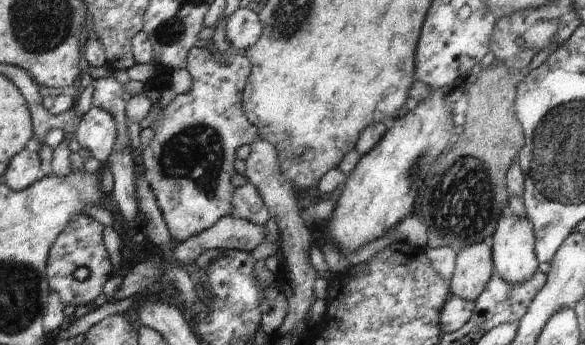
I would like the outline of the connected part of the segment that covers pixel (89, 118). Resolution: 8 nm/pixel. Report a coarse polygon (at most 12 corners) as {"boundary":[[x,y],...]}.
{"boundary":[[107,110],[85,113],[76,139],[102,164],[116,146],[118,126]]}

